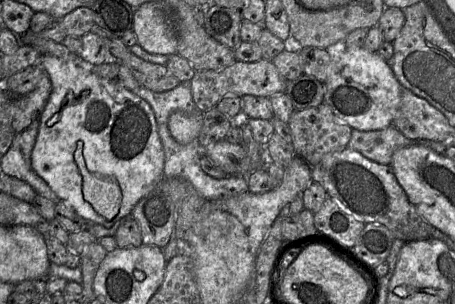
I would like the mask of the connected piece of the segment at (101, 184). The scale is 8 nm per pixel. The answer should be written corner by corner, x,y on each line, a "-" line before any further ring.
43,54
39,65
44,69
52,85
50,97
41,116
38,135
31,154
31,165
35,173
40,176
58,198
72,208
75,213
87,223
102,225
110,228
122,218
130,217
136,204
150,191
158,186
164,178
164,152
158,134
157,123
150,105
132,91
100,78
90,70
83,69
54,56

